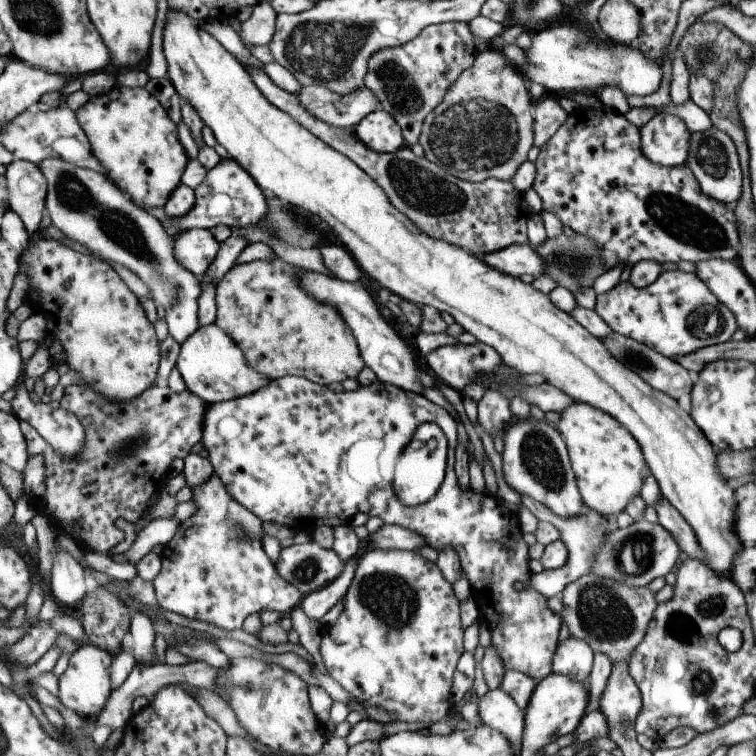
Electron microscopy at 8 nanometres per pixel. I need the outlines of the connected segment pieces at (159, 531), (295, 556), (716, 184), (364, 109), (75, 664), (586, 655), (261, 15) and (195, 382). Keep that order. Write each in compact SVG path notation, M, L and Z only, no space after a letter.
M168 518L152 520L139 534L130 549L125 552L129 562L140 561L147 553L155 550L157 544L166 546L180 532L183 522Z
M311 540L283 548L275 566L287 582L299 587L303 594L311 594L341 577L346 562L335 550L323 548Z
M715 127L709 128L707 132L694 132L690 138L690 152L688 154L685 164L690 167L695 178L698 179L702 193L725 205L732 206L741 196L742 170L735 145L727 134Z
M307 85L299 90L297 98L319 120L350 130L368 114L382 109L377 94L367 87L339 96L325 85Z
M80 644L70 655L70 665L67 672L59 677L59 697L63 704L77 712L79 716L94 719L106 708L110 696L113 694L111 686L111 664L113 664L113 654L103 650L93 644Z
M569 638L558 643L555 654L554 673L569 676L577 682L587 684L595 662L595 652L587 642L578 638Z
M259 1L253 6L252 15L241 25L241 38L249 46L271 44L275 36L278 12L270 1Z
M217 323L200 326L191 338L187 338L177 356L176 367L181 371L188 389L210 404L255 394L275 380L251 368L239 344Z

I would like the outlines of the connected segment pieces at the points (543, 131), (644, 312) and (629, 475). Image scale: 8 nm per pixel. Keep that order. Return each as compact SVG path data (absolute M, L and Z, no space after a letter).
M544 95L534 102L534 145L543 148L567 122L569 113L561 106L559 99Z
M679 269L662 271L658 280L639 288L630 280L620 282L610 291L597 296L595 309L599 316L611 326L615 333L633 338L667 358L686 357L687 354L697 353L707 346L727 342L736 331L736 322L730 310L719 302L714 294L699 280L695 273L686 273Z
M576 402L560 415L558 429L566 439L572 466L578 476L579 490L587 506L608 518L625 512L635 500L641 480L650 473L649 467L643 462L642 448L627 426L623 426L619 419L607 414L607 411Z

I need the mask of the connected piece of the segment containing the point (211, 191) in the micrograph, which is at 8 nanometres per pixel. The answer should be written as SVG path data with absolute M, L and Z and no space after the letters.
M225 158L209 171L205 182L196 188L196 204L189 214L169 220L165 206L155 206L149 208L147 212L162 220L164 225L174 226L181 231L191 230L191 228L212 229L219 225L245 228L259 224L265 218L265 214L269 214L268 206L263 189L257 184L255 178L237 160Z

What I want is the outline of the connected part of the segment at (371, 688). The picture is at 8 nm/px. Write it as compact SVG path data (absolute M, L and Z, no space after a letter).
M371 550L366 552L359 558L357 572L354 575L353 582L349 587L345 598L345 610L339 616L337 624L322 633L322 641L320 642L320 655L324 662L324 666L328 670L328 674L336 680L340 686L353 696L355 700L371 706L386 710L389 714L395 716L395 720L401 722L421 722L433 724L444 720L454 708L453 706L453 676L458 670L459 661L462 660L465 650L464 637L466 636L466 628L463 628L461 603L457 594L453 592L452 582L449 582L437 562L426 560L417 554L416 551L404 550Z

